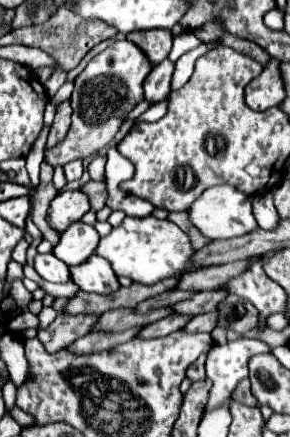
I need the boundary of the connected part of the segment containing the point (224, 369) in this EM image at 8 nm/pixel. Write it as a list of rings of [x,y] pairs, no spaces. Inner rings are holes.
[[[241,337],[225,345],[215,345],[207,355],[207,377],[213,381],[213,387],[209,391],[205,413],[223,407],[231,399],[237,383],[245,379],[245,373],[249,373],[247,363],[253,355],[269,351],[271,347],[267,343],[249,337]]]

